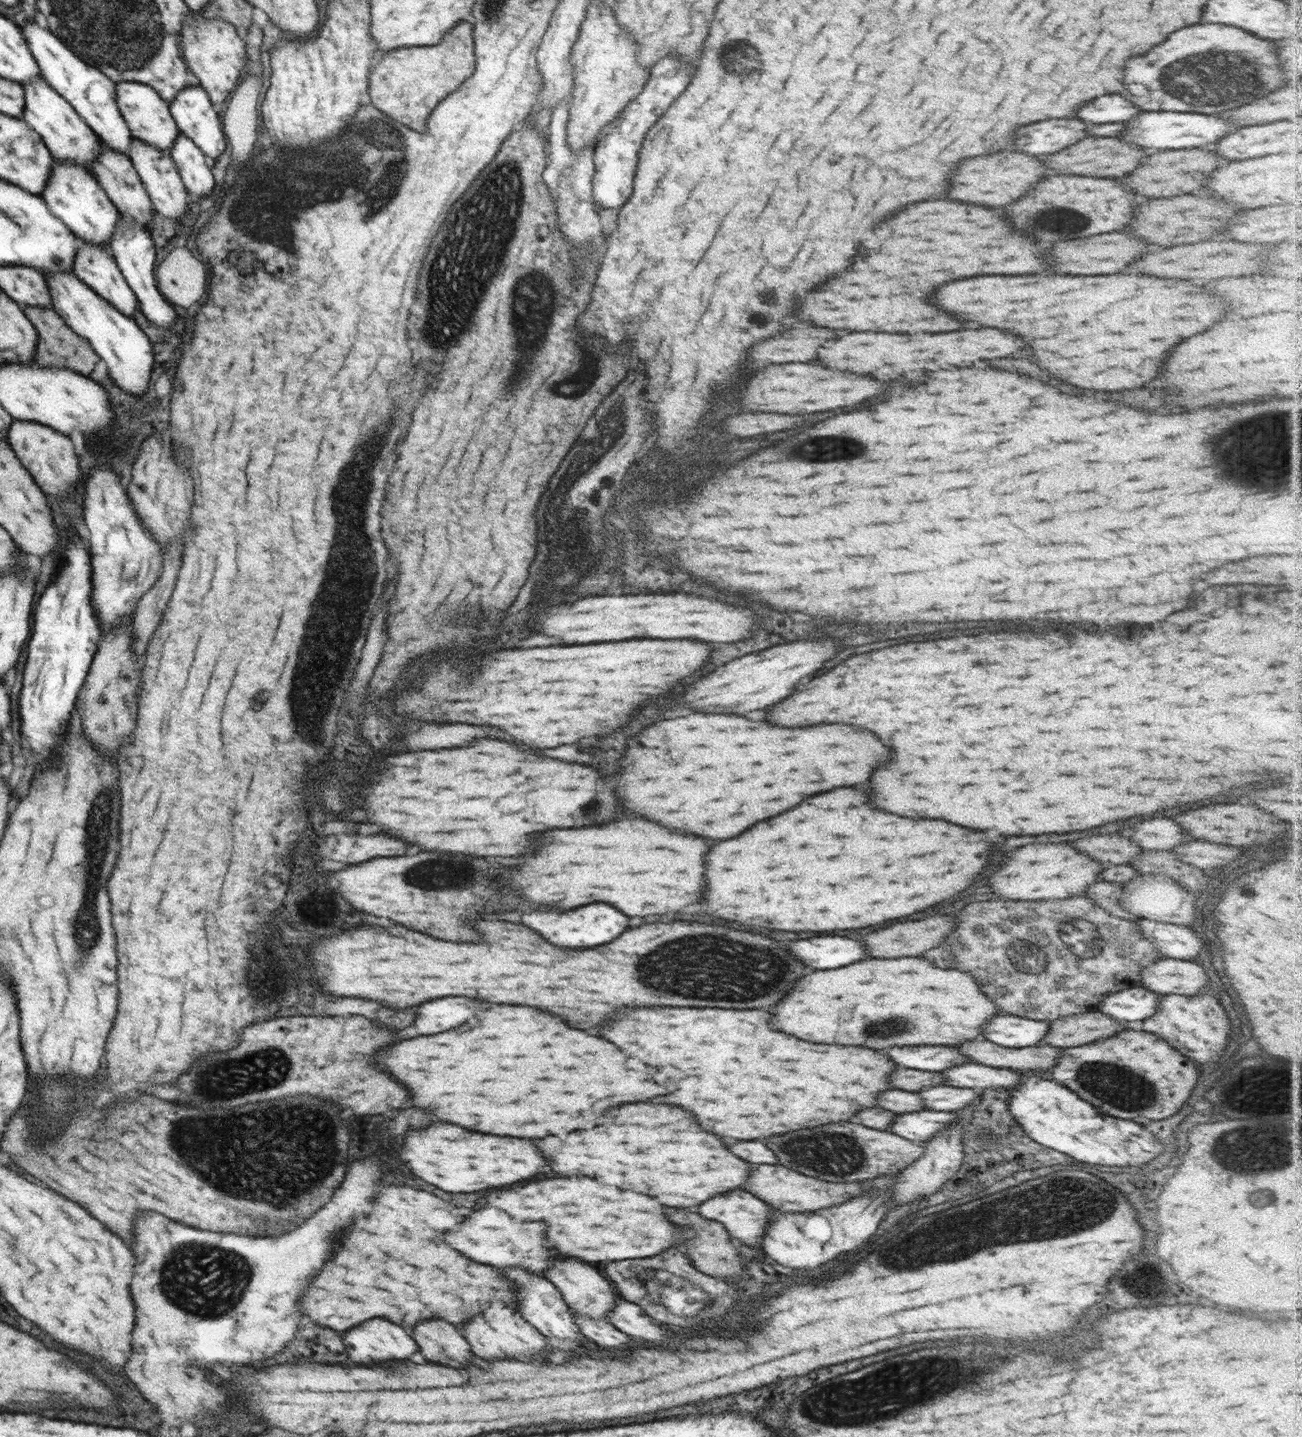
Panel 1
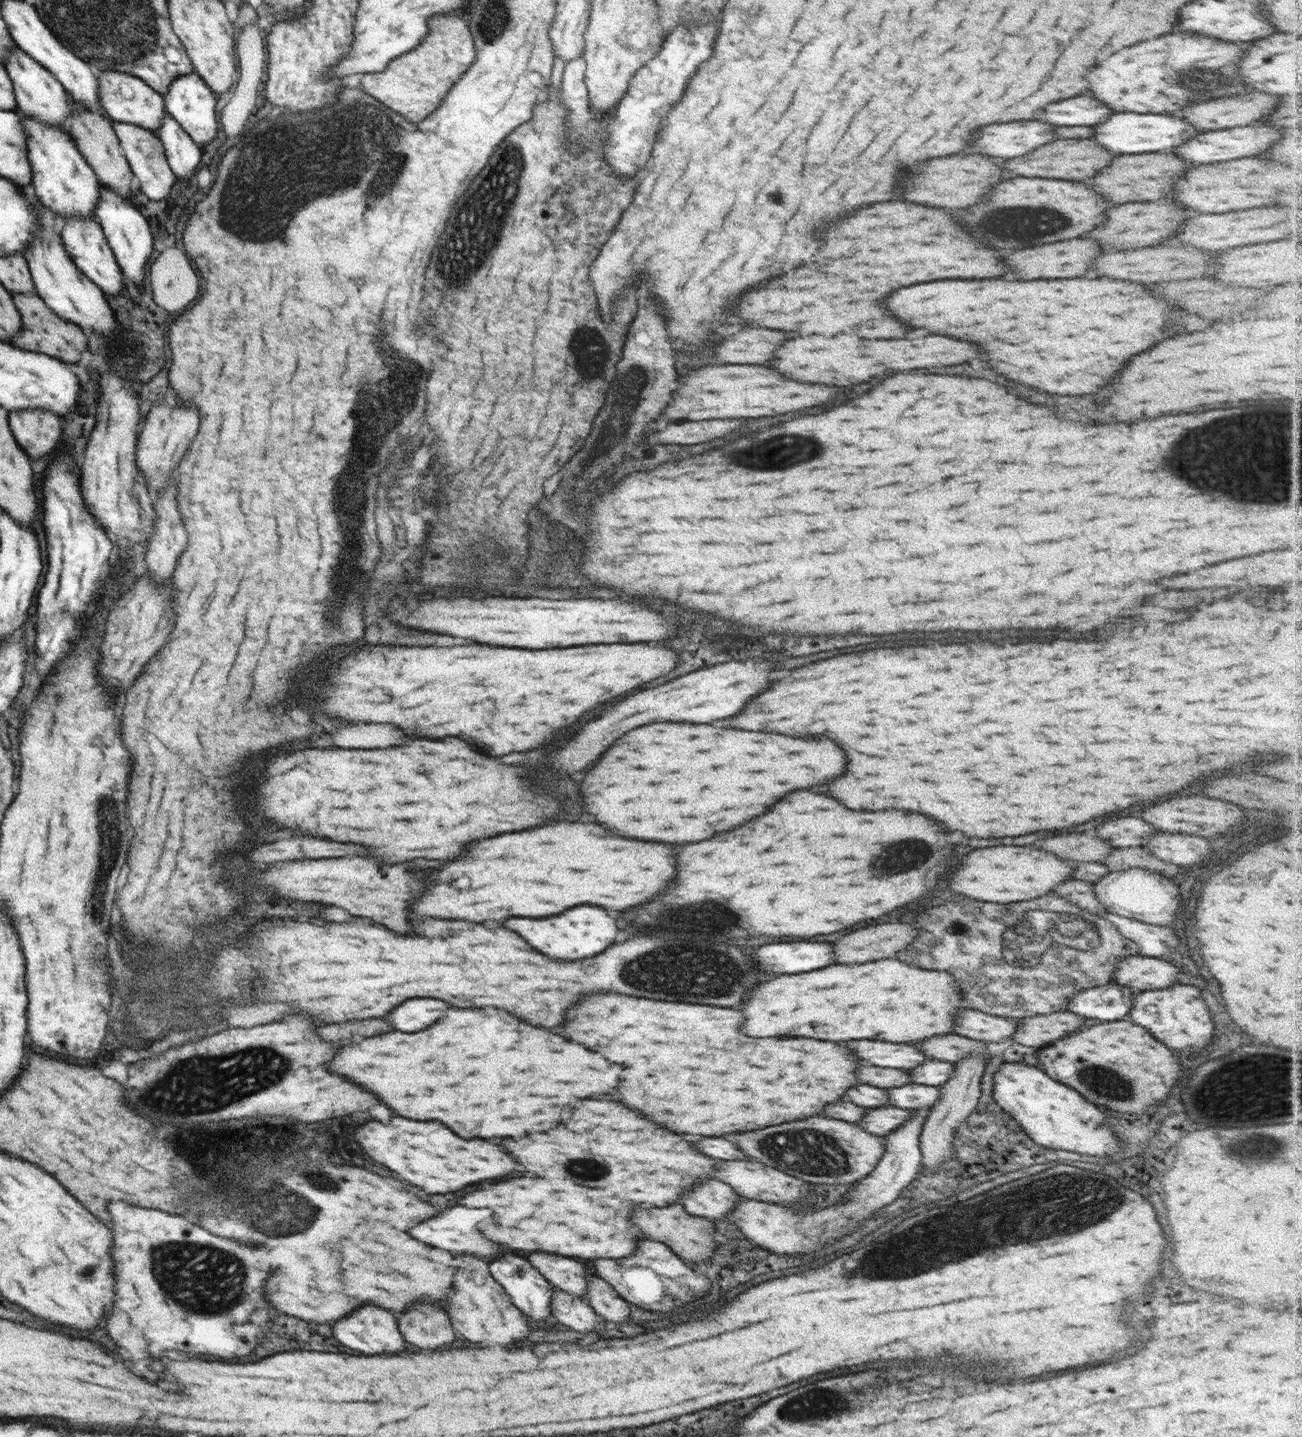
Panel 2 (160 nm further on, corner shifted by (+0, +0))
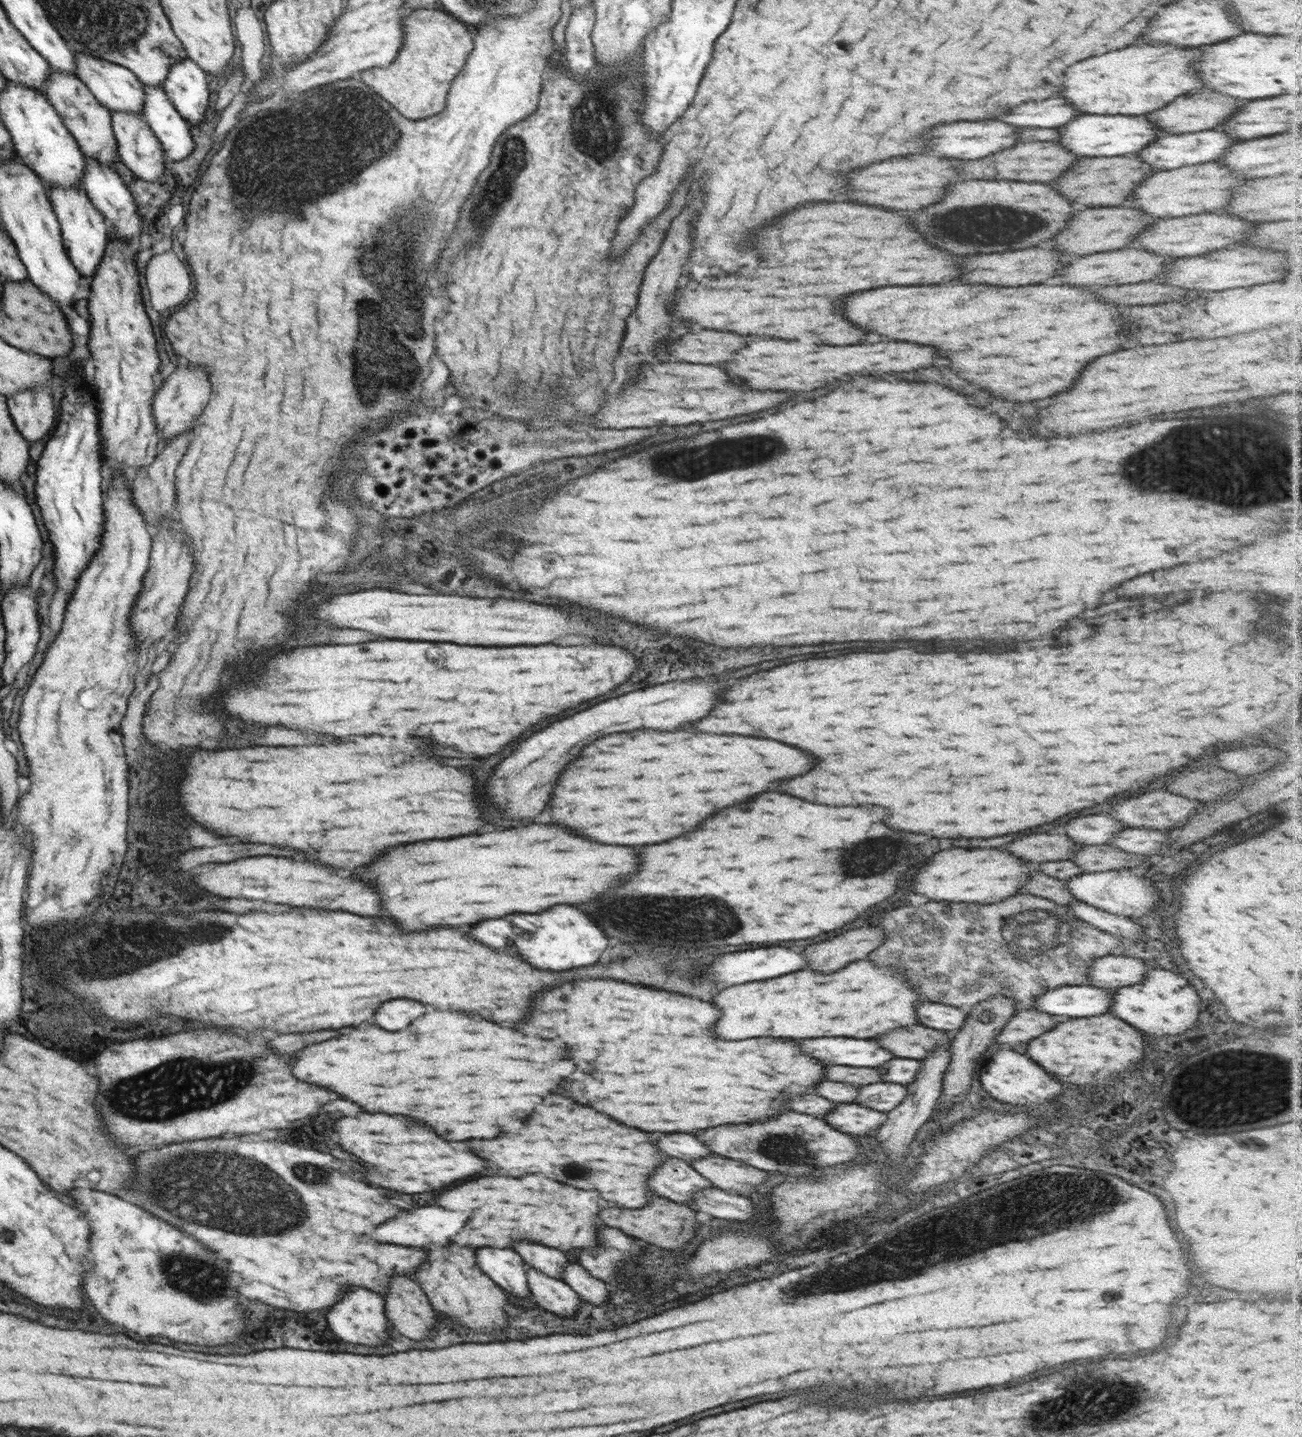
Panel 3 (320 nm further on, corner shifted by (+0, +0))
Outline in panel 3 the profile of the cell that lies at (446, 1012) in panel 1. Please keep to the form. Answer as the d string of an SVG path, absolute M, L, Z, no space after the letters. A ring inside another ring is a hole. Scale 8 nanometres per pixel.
M398 998L398 1000L382 1002L382 1006L374 1012L374 1020L380 1028L394 1032L394 1030L406 1028L408 1024L412 1024L424 1012L426 1012L424 1004Z

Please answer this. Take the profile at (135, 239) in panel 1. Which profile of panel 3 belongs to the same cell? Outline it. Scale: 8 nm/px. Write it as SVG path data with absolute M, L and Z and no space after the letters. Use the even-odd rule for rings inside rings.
M85 156L82 188L87 192L88 200L92 201L93 205L102 213L112 233L116 233L121 241L130 244L130 240L134 236L141 234L142 224L137 205L125 183L126 178L121 176L115 168L99 163L99 160L95 158Z

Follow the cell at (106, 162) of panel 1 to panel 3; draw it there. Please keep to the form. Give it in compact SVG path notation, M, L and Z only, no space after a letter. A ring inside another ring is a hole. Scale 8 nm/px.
M53 70L45 82L45 94L62 117L64 126L76 139L84 156L114 168L117 156L117 140L111 125L111 112L92 94L92 91L76 76Z

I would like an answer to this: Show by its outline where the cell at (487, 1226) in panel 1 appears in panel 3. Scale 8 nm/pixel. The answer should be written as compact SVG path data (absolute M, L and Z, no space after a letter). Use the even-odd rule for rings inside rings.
M424 1206L416 1210L404 1210L404 1216L386 1220L372 1230L372 1238L384 1244L400 1244L400 1246L426 1246L426 1244L442 1244L446 1246L450 1238L454 1238L464 1222L468 1212L448 1212L440 1206Z

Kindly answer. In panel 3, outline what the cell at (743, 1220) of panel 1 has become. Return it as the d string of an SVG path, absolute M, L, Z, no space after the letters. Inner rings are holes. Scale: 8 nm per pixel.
M666 1158L656 1172L648 1178L648 1186L664 1198L682 1202L682 1204L692 1204L686 1202L692 1198L692 1194L704 1190L704 1188L714 1187L706 1178L702 1178L696 1170L690 1168L690 1164L678 1160L678 1158Z

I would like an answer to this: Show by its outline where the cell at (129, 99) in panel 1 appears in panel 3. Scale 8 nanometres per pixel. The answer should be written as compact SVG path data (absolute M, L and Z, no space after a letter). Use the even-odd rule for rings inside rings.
M74 53L76 58L75 75L92 91L92 94L110 111L141 114L145 101L143 84L138 77L125 66L114 62L106 62L94 56Z

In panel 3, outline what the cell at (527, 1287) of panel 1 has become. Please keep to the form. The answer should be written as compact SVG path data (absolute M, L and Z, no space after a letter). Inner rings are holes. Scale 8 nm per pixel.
M480 1248L476 1250L476 1262L504 1291L533 1300L527 1283L528 1264L514 1250Z

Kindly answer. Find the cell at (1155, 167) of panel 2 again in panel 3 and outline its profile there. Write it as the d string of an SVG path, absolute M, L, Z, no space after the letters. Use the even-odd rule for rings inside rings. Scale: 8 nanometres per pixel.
M1082 158L1070 170L1052 181L1052 186L1062 192L1070 202L1080 202L1084 206L1118 206L1130 196L1134 186L1150 176L1152 170L1136 158Z

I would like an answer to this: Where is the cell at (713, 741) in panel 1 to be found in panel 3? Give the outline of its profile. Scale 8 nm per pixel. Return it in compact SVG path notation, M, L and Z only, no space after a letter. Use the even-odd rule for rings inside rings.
M634 730L626 734L610 734L586 746L580 756L564 768L558 786L552 790L550 816L558 826L574 830L596 842L618 846L658 844L694 830L712 812L718 812L734 802L748 802L756 792L770 790L778 780L804 774L814 764L814 758L802 750L782 742L764 738L744 738L736 734L702 734L702 732L658 732Z

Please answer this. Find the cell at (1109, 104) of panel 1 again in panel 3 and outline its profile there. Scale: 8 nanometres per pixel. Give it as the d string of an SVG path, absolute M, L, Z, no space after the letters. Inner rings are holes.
M1050 98L1040 102L1024 102L998 116L1000 122L1024 128L1058 128L1081 115L1070 108L1071 104L1062 98Z

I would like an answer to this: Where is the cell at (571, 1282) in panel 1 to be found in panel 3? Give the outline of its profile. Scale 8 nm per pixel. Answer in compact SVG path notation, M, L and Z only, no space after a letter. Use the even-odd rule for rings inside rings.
M518 1242L514 1246L514 1250L518 1252L524 1262L528 1266L539 1270L557 1279L561 1279L562 1270L568 1262L566 1254L560 1252L560 1250L554 1250L554 1248L548 1248L548 1246L542 1246L542 1244L532 1244L532 1242Z

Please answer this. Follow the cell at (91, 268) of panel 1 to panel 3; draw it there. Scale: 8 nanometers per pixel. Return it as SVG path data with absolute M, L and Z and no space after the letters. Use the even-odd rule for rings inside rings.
M52 187L48 191L53 211L60 223L63 245L70 262L83 276L93 277L94 271L102 260L109 241L110 228L102 213L88 200L82 187Z

